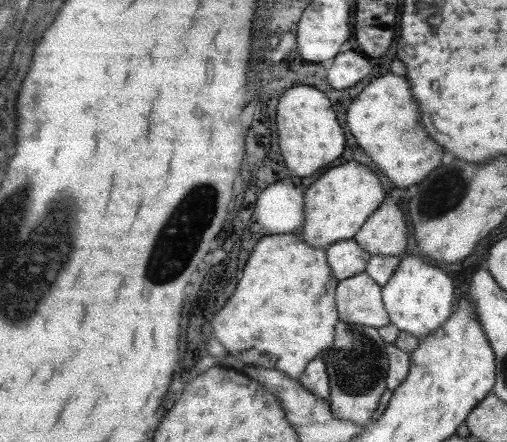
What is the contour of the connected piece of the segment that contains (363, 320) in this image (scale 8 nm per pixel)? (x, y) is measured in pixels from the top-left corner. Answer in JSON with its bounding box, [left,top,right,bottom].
[337,271,391,328]

